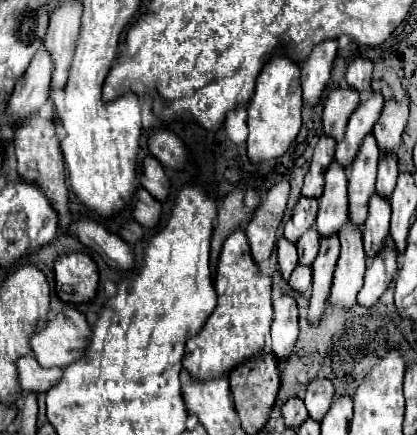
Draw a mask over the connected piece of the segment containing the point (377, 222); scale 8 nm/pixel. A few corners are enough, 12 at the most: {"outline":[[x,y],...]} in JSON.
{"outline":[[374,193],[364,223],[368,257],[382,249],[390,229],[390,201]]}

